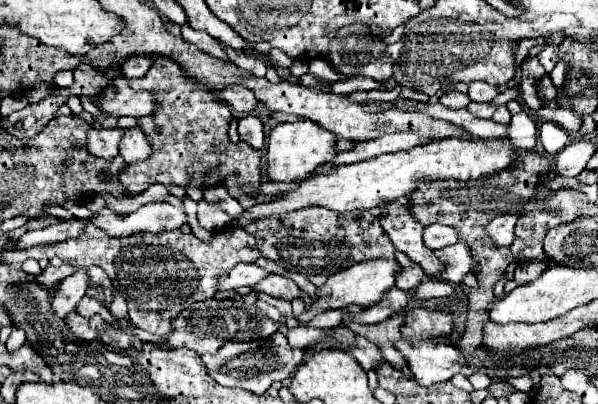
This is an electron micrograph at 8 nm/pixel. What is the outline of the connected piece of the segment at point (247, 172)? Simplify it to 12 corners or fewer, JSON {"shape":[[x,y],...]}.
{"shape":[[158,57],[136,91],[152,155],[124,167],[128,197],[150,185],[260,191],[262,151],[230,143],[230,107]]}

